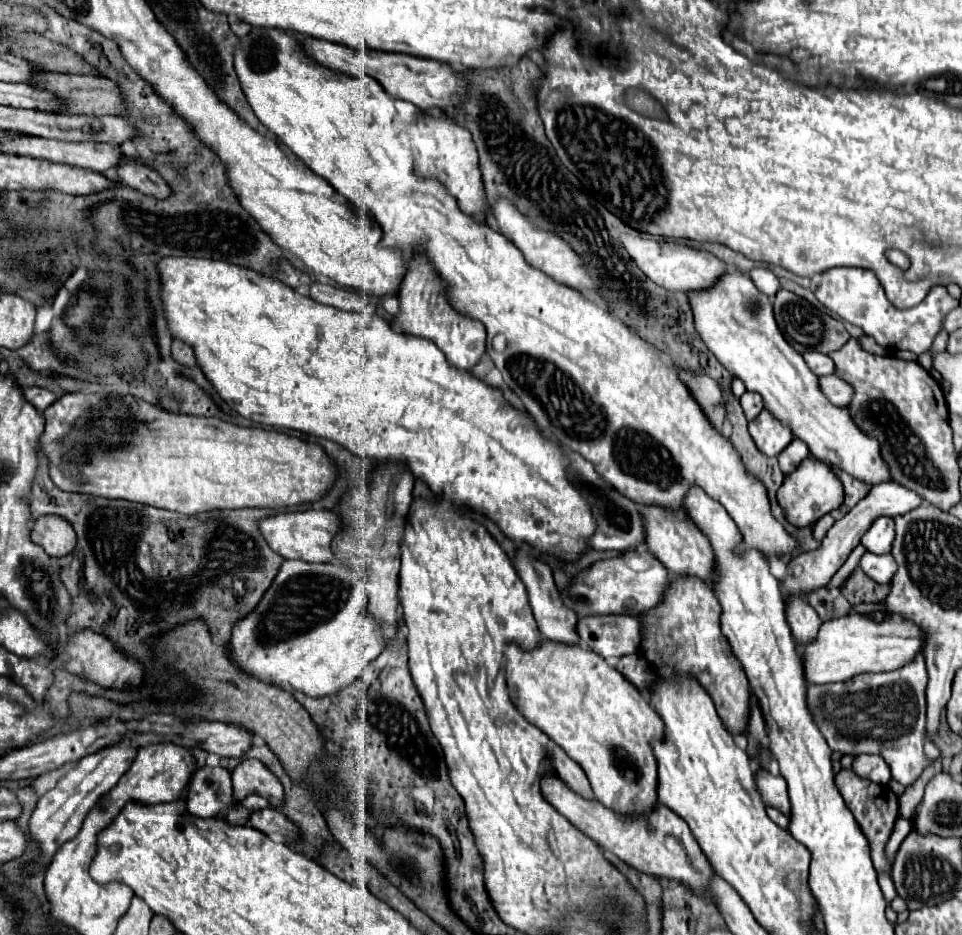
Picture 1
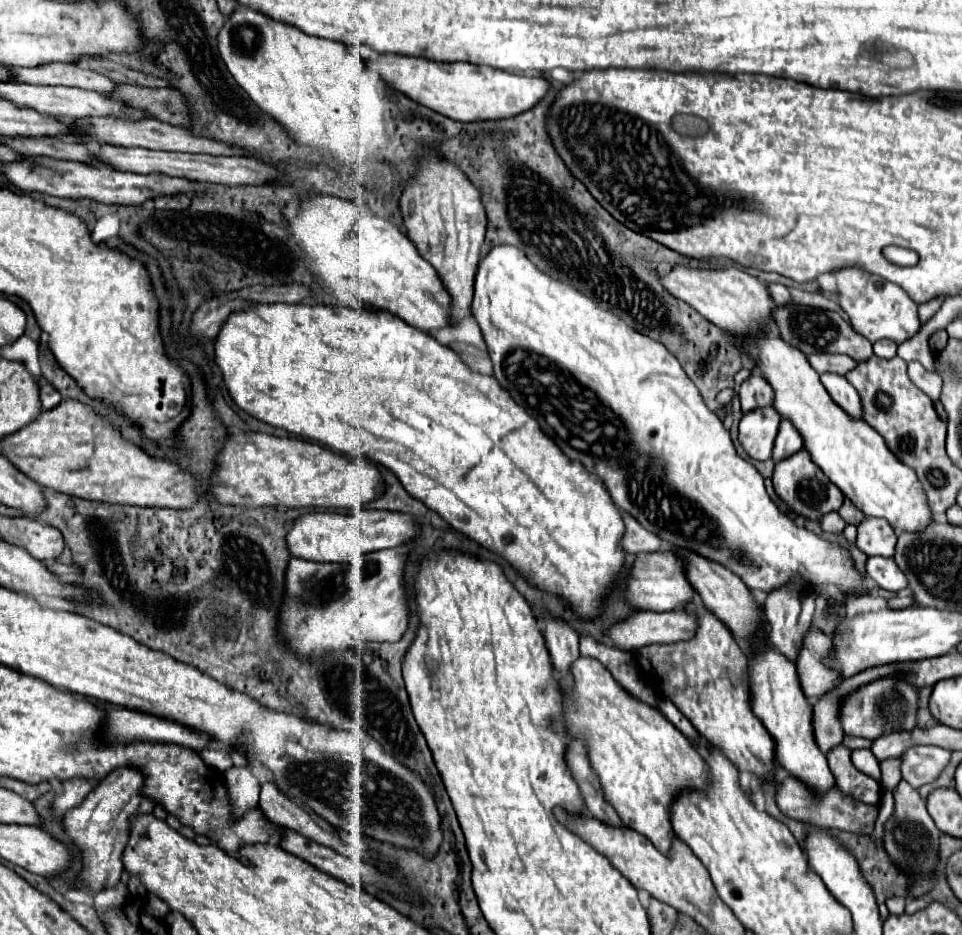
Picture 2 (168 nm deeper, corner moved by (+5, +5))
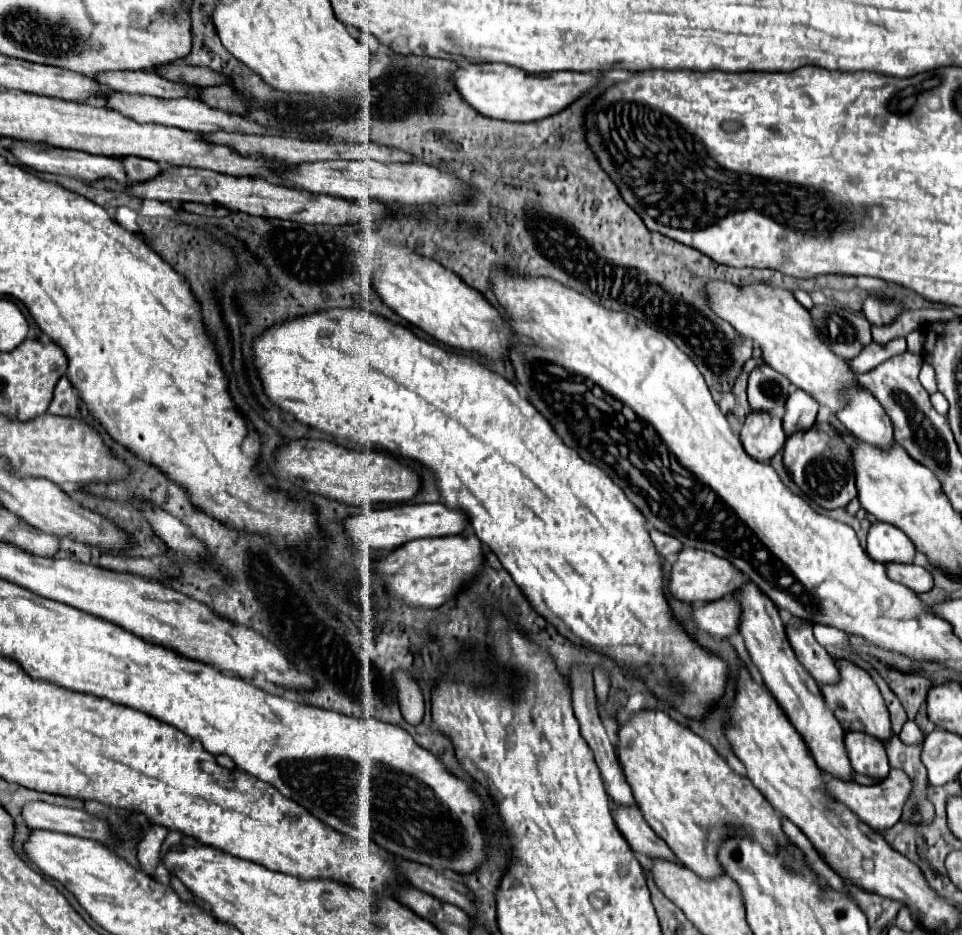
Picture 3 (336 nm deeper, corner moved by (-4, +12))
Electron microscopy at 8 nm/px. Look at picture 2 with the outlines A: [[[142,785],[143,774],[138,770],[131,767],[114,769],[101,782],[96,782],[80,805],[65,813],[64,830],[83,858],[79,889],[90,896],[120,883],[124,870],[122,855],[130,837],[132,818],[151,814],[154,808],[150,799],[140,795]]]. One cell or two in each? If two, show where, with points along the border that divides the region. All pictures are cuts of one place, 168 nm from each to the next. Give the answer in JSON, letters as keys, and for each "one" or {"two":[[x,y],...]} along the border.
{"A":"one"}

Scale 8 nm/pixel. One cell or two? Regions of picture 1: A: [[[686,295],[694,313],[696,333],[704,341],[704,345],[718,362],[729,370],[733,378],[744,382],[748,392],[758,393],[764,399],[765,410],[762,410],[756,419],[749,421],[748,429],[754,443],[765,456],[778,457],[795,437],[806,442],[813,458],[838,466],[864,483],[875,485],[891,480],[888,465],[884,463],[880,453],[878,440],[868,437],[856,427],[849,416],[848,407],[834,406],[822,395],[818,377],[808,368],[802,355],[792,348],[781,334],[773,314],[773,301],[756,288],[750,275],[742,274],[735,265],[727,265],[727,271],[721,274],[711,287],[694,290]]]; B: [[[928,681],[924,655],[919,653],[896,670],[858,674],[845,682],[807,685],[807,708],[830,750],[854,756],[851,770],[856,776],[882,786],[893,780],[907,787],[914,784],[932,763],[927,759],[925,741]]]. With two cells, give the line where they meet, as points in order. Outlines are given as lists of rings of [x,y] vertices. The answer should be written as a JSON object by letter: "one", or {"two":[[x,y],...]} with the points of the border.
{"A":{"two":[[765,409],[767,408],[785,423],[795,436]]},"B":{"two":[[854,757],[859,753],[878,754],[889,768],[892,779]]}}

